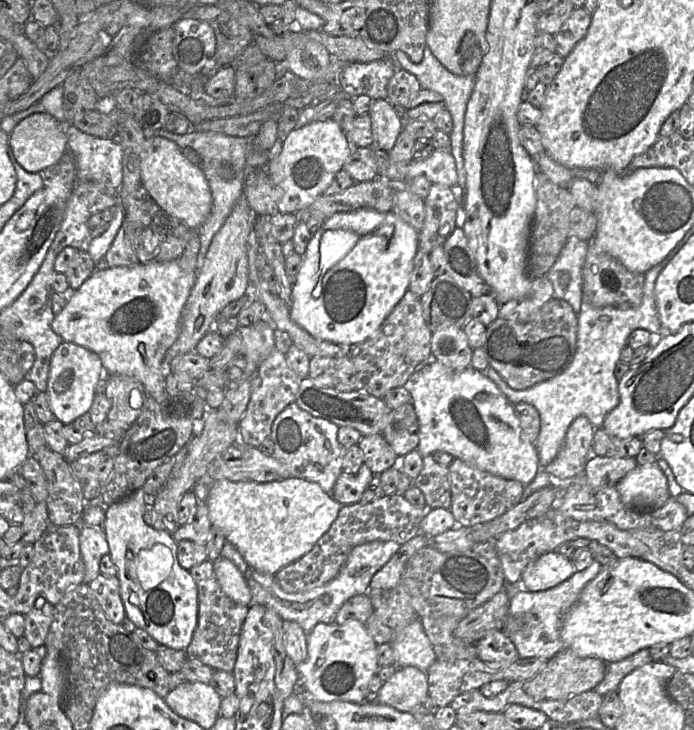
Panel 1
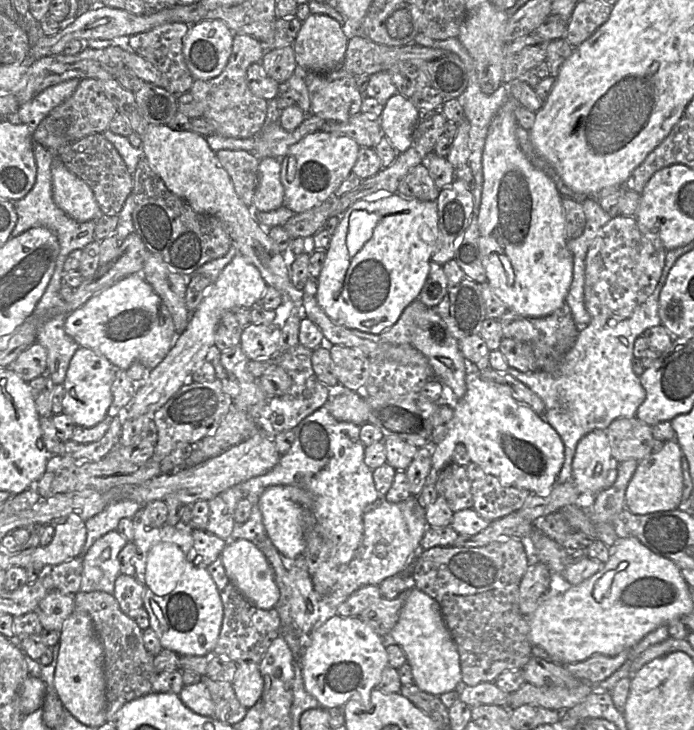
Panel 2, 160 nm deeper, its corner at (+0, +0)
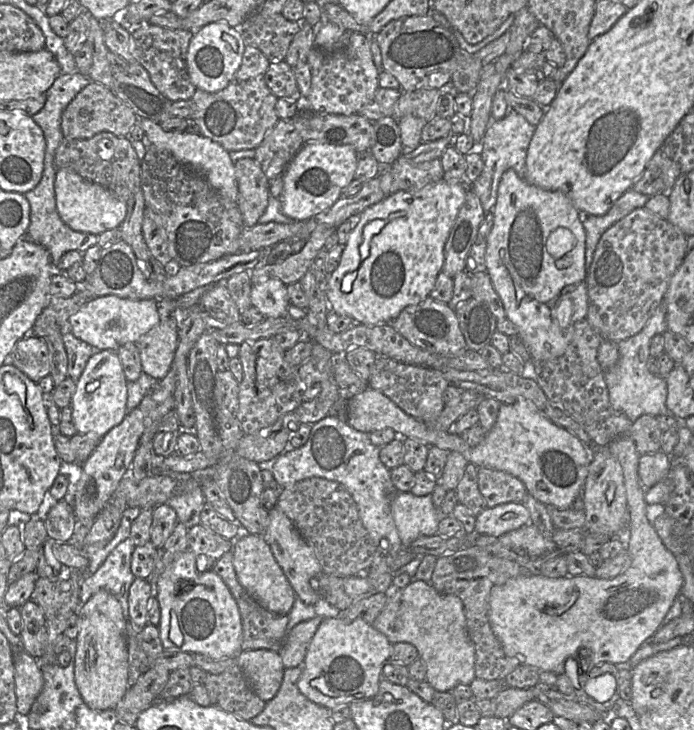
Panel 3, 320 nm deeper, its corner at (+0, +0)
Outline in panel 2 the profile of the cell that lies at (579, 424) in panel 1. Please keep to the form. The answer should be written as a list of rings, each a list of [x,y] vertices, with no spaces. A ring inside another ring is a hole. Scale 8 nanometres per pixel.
[[[596,429],[577,443],[572,461],[572,481],[584,496],[593,496],[605,489],[606,478],[617,460],[611,455],[607,434]]]

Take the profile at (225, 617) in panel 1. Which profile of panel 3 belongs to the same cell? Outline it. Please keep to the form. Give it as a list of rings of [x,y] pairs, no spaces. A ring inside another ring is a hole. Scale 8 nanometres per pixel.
[[[231,551],[224,554],[210,569],[218,574],[228,586],[239,607],[242,620],[242,651],[268,649],[280,651],[287,636],[288,615],[270,612],[261,606],[239,582],[233,564]]]

